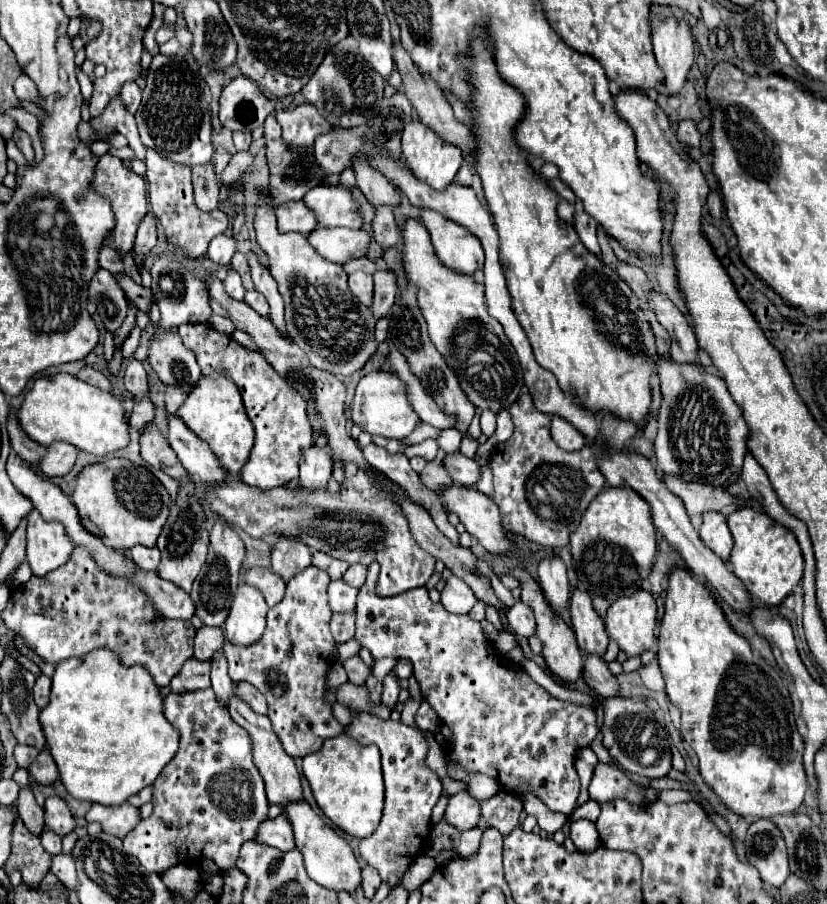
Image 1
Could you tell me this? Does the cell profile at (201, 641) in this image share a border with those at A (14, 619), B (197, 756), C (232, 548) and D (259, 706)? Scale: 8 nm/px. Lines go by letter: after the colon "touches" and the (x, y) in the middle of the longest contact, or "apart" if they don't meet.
A: touches (193, 643)
B: apart
C: touches (213, 626)
D: apart

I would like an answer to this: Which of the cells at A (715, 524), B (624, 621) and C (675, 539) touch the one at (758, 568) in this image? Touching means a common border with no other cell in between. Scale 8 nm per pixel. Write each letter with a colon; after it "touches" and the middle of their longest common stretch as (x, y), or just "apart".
A: touches (732, 536)
B: apart
C: touches (741, 582)

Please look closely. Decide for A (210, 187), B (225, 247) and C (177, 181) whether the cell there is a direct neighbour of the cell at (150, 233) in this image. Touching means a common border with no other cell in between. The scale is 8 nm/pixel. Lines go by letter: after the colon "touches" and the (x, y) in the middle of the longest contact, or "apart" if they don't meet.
A: apart
B: apart
C: touches (155, 220)

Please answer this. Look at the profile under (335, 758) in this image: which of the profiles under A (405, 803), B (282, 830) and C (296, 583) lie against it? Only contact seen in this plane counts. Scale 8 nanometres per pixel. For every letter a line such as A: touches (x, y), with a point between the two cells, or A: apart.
A: touches (381, 774)
B: apart
C: touches (321, 745)

